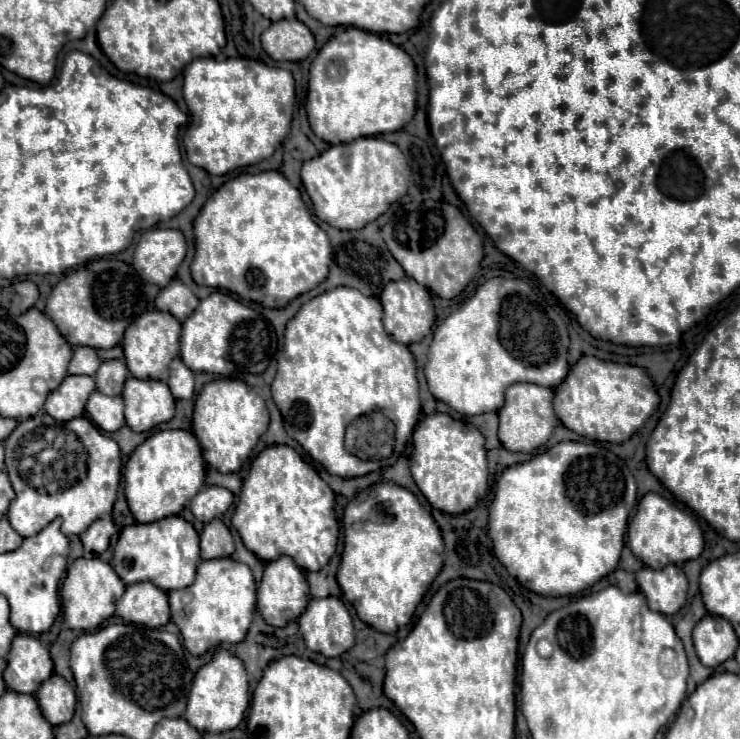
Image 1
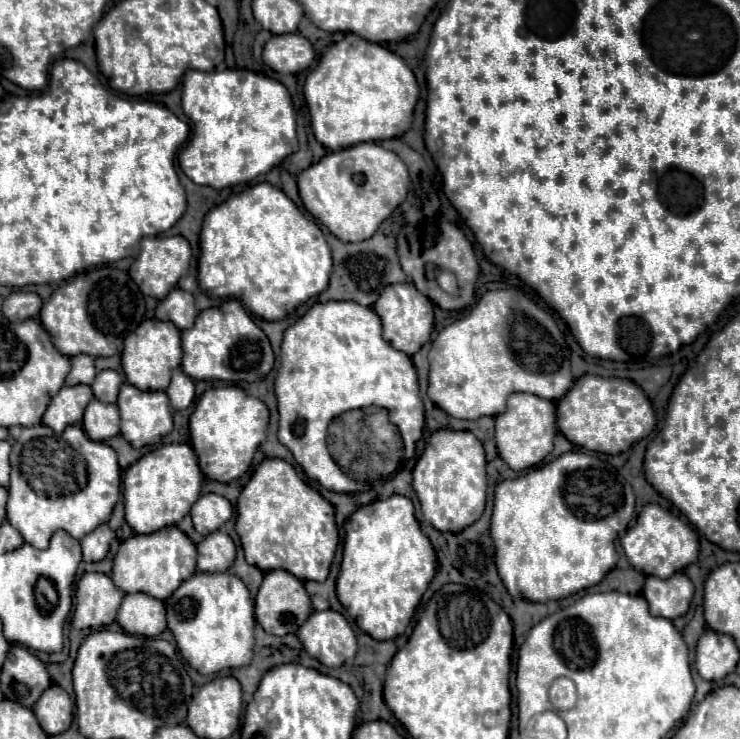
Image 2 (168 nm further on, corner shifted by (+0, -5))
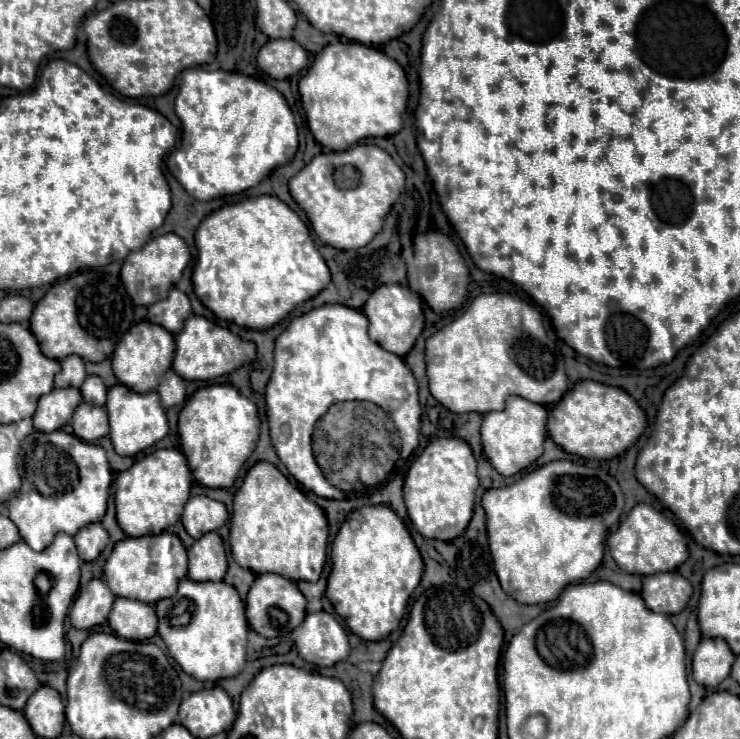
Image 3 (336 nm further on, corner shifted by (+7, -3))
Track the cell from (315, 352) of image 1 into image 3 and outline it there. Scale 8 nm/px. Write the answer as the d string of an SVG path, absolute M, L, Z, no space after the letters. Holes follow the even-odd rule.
M326 304L292 320L278 336L274 368L266 386L266 408L272 446L288 472L306 490L330 500L344 500L346 494L326 482L312 454L314 422L334 402L368 400L390 410L402 440L402 458L408 458L420 442L418 386L412 370L400 356L386 352L368 338L368 320L360 310L340 304Z

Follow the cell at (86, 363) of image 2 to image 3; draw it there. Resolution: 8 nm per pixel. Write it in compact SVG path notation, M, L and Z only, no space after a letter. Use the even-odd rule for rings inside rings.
M68 356L66 360L60 362L62 370L54 378L56 388L80 388L82 382L86 380L86 370L84 370L84 360L80 356Z

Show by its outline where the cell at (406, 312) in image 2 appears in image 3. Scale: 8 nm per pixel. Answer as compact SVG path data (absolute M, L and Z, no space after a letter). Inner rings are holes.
M384 284L384 286L376 288L370 294L370 298L366 300L362 312L370 320L370 328L368 328L370 338L378 346L386 348L388 352L394 352L396 356L406 356L412 350L416 338L420 336L420 332L424 328L424 314L422 314L420 296L400 284Z

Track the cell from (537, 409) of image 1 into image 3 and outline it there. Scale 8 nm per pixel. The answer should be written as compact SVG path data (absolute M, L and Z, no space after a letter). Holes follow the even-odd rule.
M510 396L506 400L506 410L482 416L480 436L484 456L490 460L494 470L502 476L514 476L542 456L542 444L546 440L546 408L520 396Z

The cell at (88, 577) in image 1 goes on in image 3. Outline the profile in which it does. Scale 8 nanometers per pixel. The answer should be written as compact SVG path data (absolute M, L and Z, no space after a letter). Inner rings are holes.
M90 580L86 588L82 588L70 608L70 622L74 628L88 630L92 626L104 624L108 612L114 604L114 594L102 580Z

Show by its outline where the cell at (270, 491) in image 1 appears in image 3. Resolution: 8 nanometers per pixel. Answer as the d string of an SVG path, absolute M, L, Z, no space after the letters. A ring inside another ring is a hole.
M254 464L234 496L230 520L230 550L234 560L254 574L274 572L294 582L316 582L326 562L326 546L328 522L324 512L292 486L274 464Z

